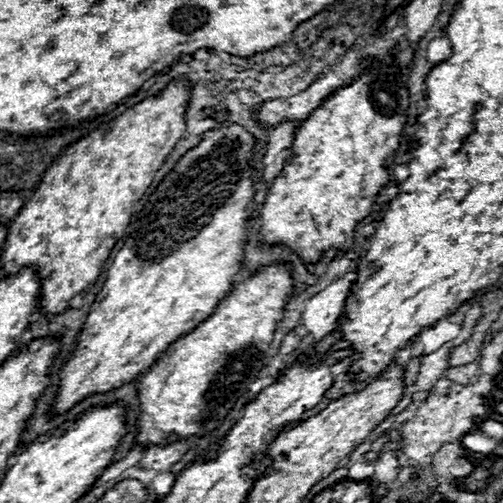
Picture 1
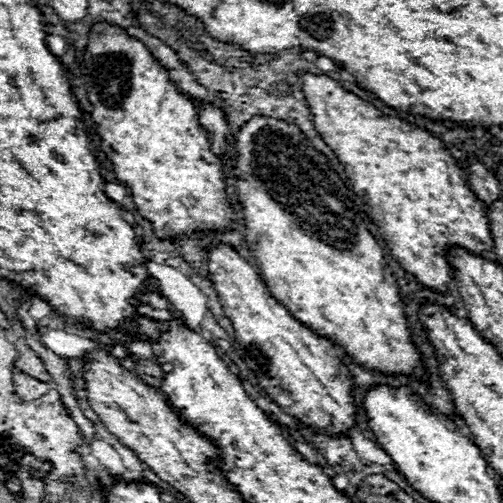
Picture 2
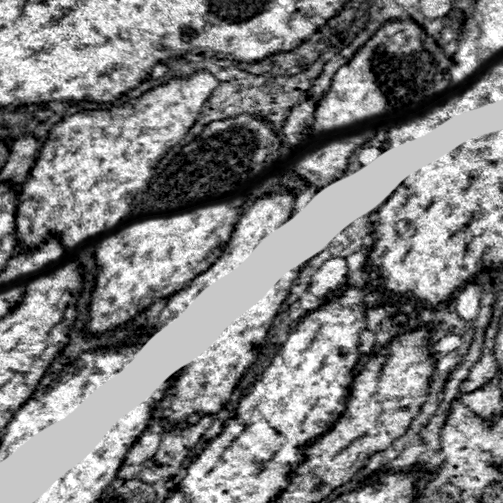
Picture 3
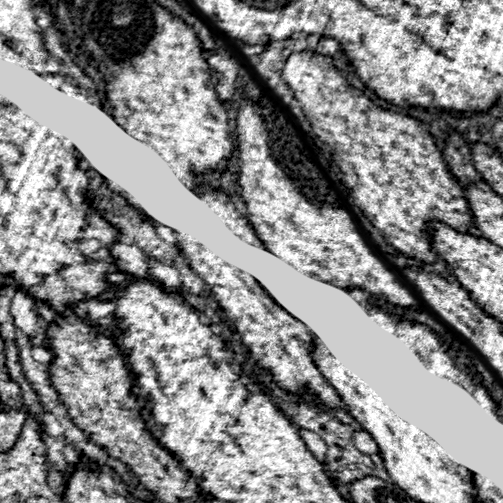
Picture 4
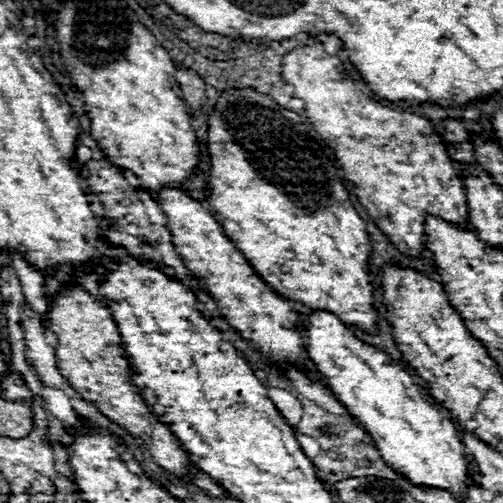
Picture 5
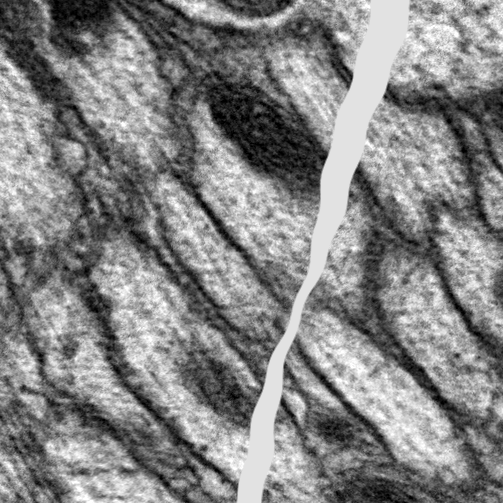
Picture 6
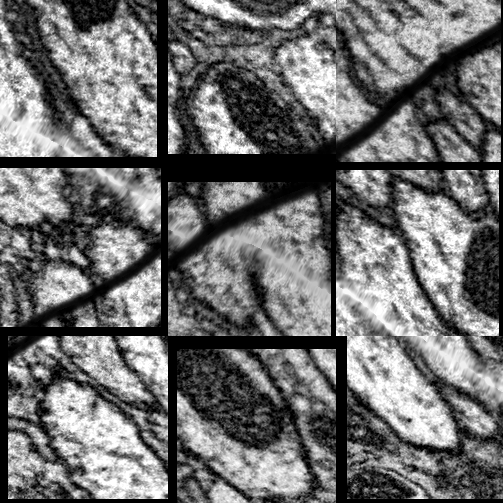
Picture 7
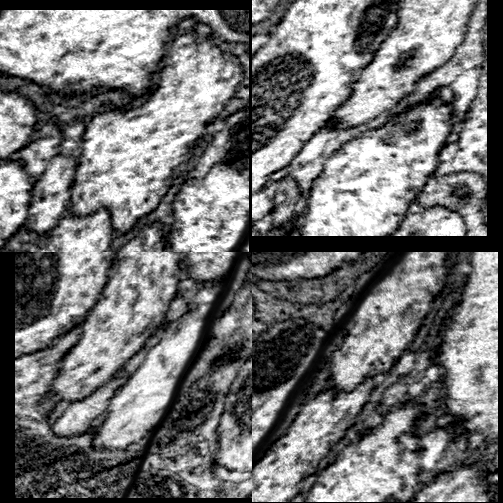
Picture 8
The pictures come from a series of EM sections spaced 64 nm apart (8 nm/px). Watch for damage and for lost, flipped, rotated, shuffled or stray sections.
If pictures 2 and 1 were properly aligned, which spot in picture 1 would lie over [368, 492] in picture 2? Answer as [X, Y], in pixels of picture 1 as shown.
[136, 494]

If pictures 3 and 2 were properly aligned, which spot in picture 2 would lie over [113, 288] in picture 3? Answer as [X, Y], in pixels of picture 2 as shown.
[374, 315]

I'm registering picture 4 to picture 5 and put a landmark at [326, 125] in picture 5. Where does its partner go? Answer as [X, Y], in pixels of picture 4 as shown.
[323, 124]

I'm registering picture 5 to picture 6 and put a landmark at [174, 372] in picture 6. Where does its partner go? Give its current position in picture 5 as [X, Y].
[176, 375]

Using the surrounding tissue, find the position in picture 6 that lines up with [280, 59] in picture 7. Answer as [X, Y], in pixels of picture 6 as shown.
[266, 57]

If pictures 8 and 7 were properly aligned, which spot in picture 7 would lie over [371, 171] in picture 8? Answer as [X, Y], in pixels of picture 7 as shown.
[97, 434]

